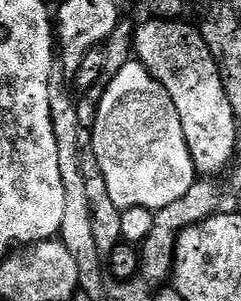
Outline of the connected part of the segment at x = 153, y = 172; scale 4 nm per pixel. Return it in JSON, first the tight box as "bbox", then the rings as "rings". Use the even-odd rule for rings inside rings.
{"bbox":[92,59,199,211],"rings":[[[136,59],[127,62],[108,84],[105,94],[102,92],[97,102],[97,118],[93,121],[92,148],[95,151],[95,159],[99,163],[99,171],[103,171],[103,179],[107,183],[107,195],[111,195],[111,203],[115,203],[115,207],[119,207],[122,211],[127,209],[152,209],[156,211],[175,203],[175,199],[182,197],[192,187],[194,181],[198,180],[199,174],[193,165],[191,151],[187,147],[187,139],[183,135],[183,123],[179,123],[179,111],[175,111],[175,103],[171,99],[171,95],[167,95],[167,91],[161,84]]]}

